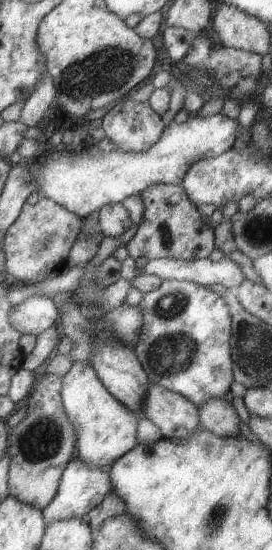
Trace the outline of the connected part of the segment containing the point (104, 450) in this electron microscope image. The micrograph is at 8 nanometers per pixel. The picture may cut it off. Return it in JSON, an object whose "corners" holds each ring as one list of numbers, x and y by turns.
{"corners":[[74,362,63,378,60,393,67,418,75,428,76,450,87,466,109,471,118,458,138,445,137,427,141,416,123,406,103,386,91,364]]}

